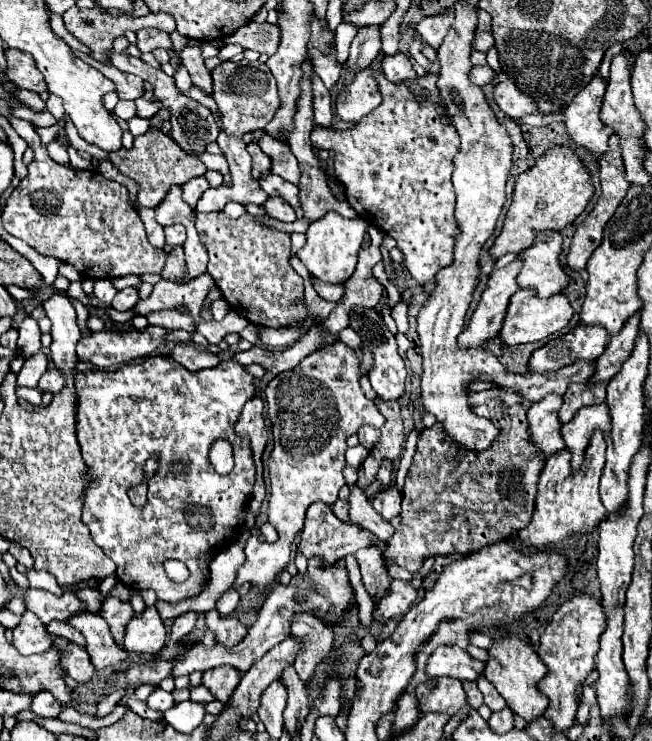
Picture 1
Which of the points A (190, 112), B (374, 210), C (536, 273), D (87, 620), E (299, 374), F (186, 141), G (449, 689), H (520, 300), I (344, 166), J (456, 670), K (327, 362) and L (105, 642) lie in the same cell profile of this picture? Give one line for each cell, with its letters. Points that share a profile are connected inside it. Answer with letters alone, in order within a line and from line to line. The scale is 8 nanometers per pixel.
A F
B I
C
D L
E K
G
H
J

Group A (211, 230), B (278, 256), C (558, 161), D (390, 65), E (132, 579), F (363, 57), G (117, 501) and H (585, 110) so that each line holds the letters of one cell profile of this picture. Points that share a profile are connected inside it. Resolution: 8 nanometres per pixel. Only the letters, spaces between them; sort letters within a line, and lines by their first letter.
A B
C
D
E G
F
H

